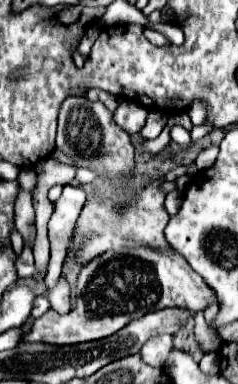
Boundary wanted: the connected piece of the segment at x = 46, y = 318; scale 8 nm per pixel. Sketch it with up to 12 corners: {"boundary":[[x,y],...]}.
{"boundary":[[172,246],[108,250],[82,266],[74,308],[20,342],[112,336],[162,308],[214,290]]}

